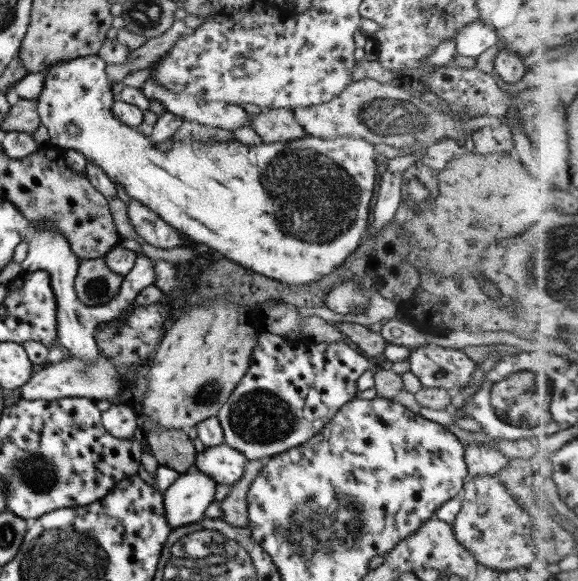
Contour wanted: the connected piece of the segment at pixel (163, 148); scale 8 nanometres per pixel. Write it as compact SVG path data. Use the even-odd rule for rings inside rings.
M95 54L62 61L54 65L54 67L50 67L50 71L45 72L46 80L43 91L37 99L38 107L36 111L39 115L38 123L43 123L48 129L51 145L62 148L65 151L73 149L83 155L87 162L91 161L95 165L99 165L113 183L117 181L123 186L123 189L125 189L131 199L149 207L150 210L162 217L170 226L178 229L188 239L191 238L195 246L237 262L241 267L264 275L266 278L273 278L275 281L287 283L289 286L305 285L306 283L323 279L323 276L329 275L358 249L363 232L370 229L371 223L367 222L369 221L369 205L371 205L371 195L373 189L375 189L375 183L378 183L377 165L375 164L376 151L373 143L369 143L359 137L339 137L338 135L331 139L306 136L301 139L286 141L285 143L263 142L261 145L245 145L237 139L229 140L229 142L222 142L221 139L209 139L208 145L205 145L203 140L185 143L172 142L171 139L167 139L162 141L162 143L153 143L150 137L145 136L143 132L139 132L135 127L125 125L113 115L112 105L117 100L118 88L111 85L108 80L106 64L106 61L103 61L98 54ZM69 125L79 127L77 135L71 136L67 132Z

